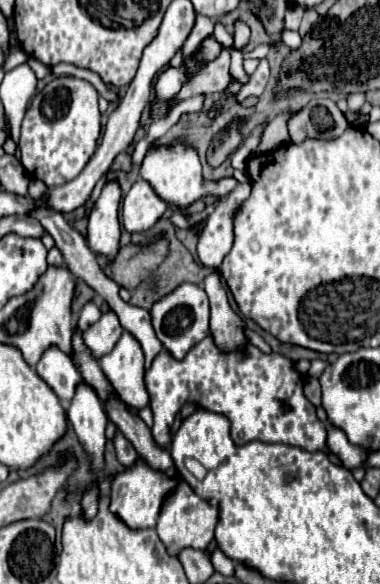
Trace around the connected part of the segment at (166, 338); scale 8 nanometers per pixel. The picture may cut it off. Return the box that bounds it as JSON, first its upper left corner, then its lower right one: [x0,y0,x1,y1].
[152,284,210,360]

